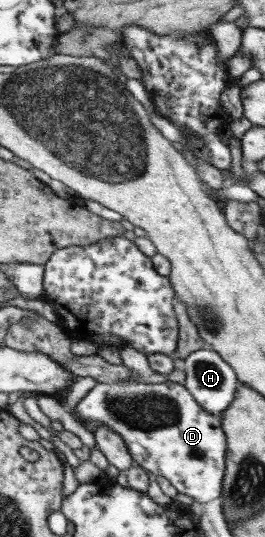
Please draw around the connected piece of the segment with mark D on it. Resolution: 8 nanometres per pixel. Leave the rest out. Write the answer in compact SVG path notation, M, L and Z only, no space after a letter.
M96 382L96 385L76 404L74 413L80 421L98 421L108 425L124 439L135 461L146 471L164 477L177 493L189 495L198 503L206 503L220 496L220 481L225 468L225 436L220 417L204 411L191 392L175 382L140 383Z

